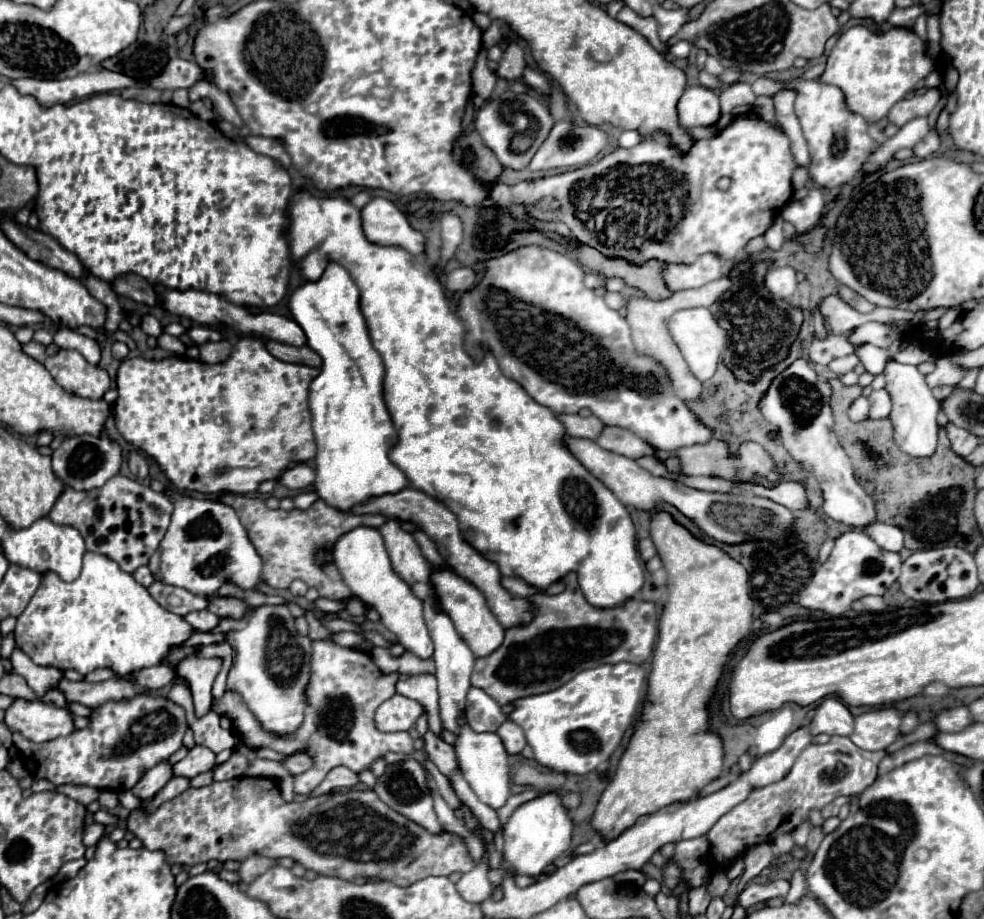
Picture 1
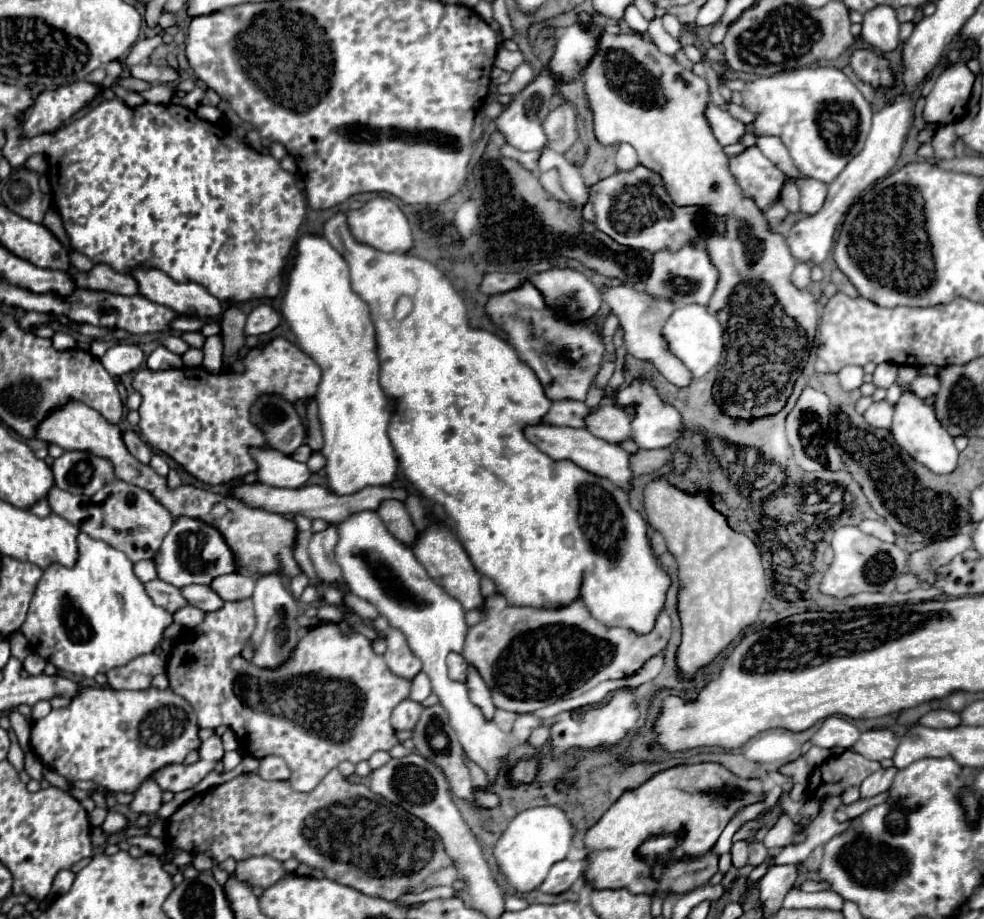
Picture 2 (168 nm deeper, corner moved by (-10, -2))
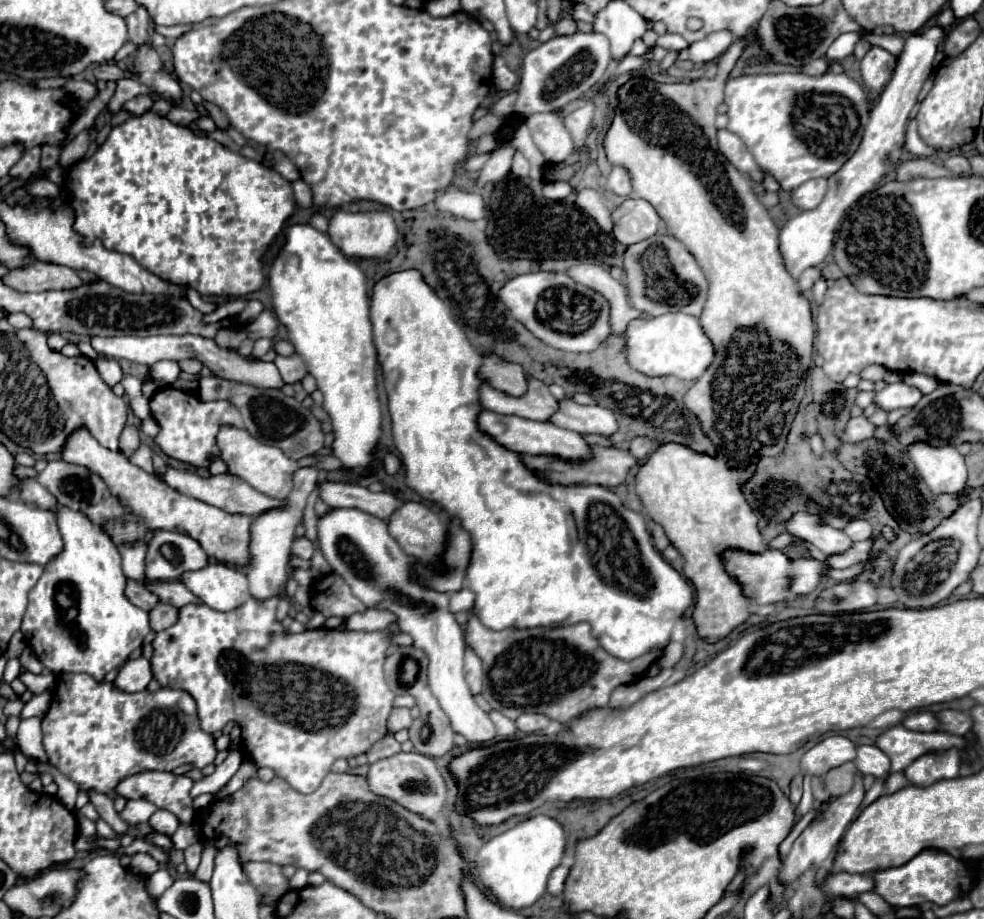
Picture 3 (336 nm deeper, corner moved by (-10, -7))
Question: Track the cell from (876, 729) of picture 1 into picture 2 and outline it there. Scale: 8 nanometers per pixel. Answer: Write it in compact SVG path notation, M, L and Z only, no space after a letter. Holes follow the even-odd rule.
M872 729L872 731L864 731L852 749L868 759L882 761L892 757L896 747L898 747L898 735L894 731Z

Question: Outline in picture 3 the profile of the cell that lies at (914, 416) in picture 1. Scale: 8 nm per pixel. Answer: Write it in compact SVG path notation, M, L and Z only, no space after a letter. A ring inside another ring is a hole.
M914 442L906 450L916 472L934 494L958 494L966 488L968 470L964 456L954 446L934 448L926 442Z

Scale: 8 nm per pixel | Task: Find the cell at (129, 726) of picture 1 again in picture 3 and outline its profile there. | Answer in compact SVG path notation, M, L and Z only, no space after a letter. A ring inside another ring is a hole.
M60 674L52 690L52 702L42 718L44 750L48 752L50 764L56 766L64 776L74 780L82 790L98 790L116 798L114 786L132 774L148 770L172 772L178 766L190 764L204 768L216 758L216 744L212 734L200 728L194 698L184 690L160 688L156 692L122 692L112 682L98 682L88 674Z

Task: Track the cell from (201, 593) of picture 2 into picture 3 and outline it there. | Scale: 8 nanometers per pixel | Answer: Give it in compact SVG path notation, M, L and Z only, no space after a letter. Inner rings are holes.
M144 582L144 586L148 586L148 590L152 590L152 594L156 594L160 598L160 602L172 604L176 608L182 608L190 602L200 604L200 598L196 598L184 584L176 584L176 582Z

